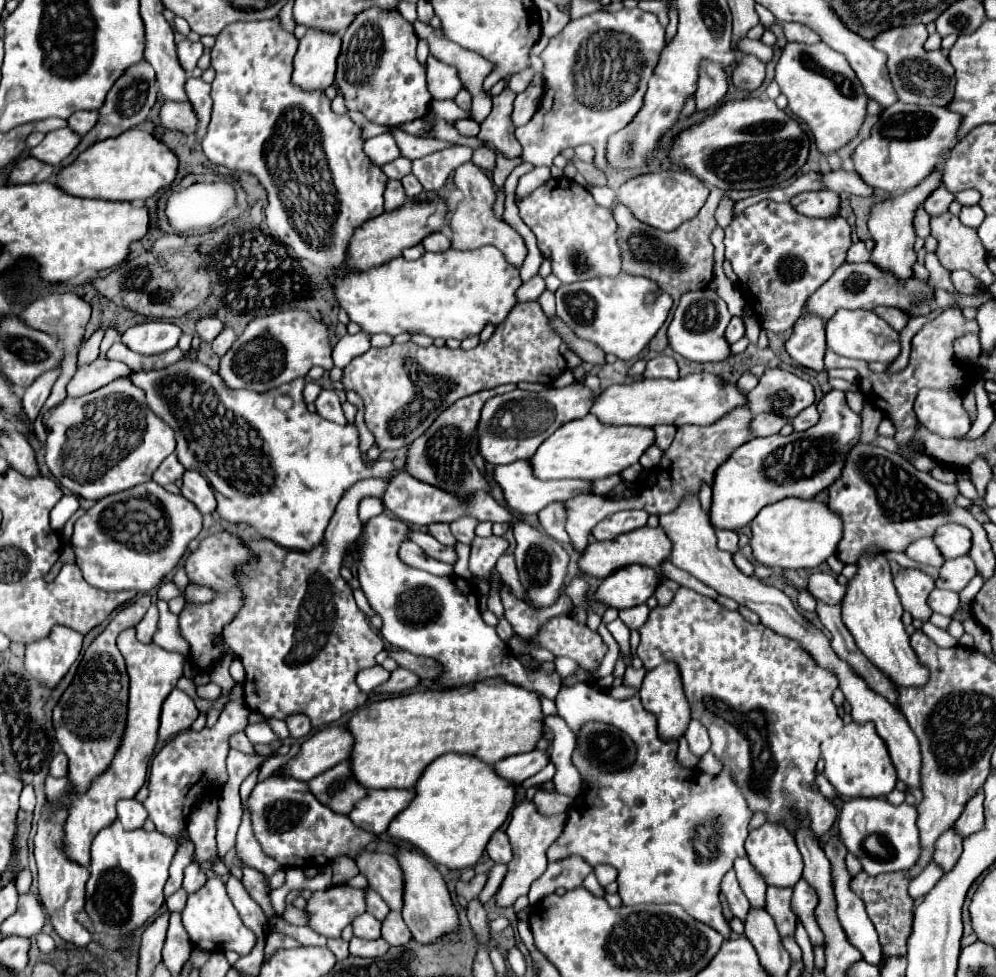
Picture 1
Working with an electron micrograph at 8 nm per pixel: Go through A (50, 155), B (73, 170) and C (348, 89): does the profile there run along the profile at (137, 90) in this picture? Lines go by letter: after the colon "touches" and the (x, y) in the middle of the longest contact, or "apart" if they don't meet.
A: touches (78, 143)
B: touches (105, 138)
C: apart

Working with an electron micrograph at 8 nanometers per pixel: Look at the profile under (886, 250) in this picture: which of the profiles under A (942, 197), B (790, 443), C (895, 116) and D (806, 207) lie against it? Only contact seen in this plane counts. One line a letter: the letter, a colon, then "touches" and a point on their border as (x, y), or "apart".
A: touches (931, 191)
B: apart
C: touches (924, 177)
D: apart

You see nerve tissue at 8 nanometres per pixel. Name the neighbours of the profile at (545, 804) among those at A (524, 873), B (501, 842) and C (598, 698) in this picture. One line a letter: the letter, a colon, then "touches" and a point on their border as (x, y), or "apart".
A: touches (545, 814)
B: apart
C: touches (570, 805)

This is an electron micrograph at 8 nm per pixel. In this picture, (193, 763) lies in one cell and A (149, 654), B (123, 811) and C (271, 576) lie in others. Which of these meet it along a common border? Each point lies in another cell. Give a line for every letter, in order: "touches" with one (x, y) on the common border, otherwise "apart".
A: touches (147, 777)
B: touches (145, 809)
C: touches (246, 704)

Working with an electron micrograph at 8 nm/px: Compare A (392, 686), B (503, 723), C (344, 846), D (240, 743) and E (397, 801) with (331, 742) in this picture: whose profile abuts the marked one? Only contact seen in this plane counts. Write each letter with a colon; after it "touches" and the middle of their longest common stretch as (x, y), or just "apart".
A: apart
B: touches (353, 742)
C: touches (292, 776)
D: apart
E: apart

